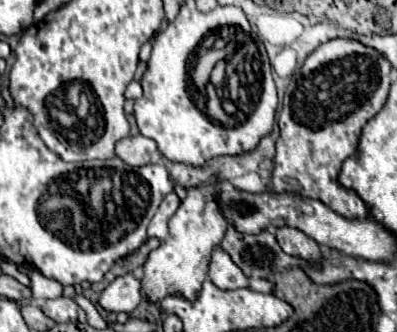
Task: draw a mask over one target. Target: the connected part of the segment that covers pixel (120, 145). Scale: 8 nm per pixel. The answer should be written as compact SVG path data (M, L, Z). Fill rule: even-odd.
M139 134L139 136L129 136L119 140L115 146L115 152L129 166L145 166L151 162L153 154L157 152L157 144L155 140Z

